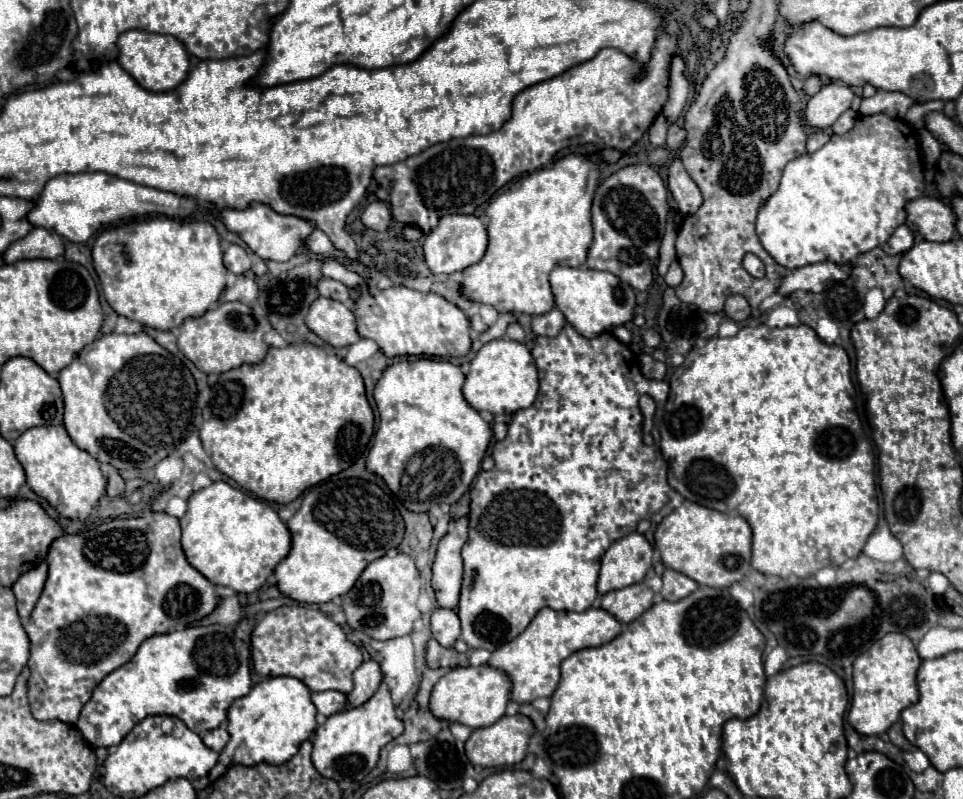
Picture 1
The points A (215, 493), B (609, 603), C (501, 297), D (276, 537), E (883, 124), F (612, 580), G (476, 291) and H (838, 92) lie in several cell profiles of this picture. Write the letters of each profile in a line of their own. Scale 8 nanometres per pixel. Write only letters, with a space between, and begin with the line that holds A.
A D
B
C G
E
F
H

